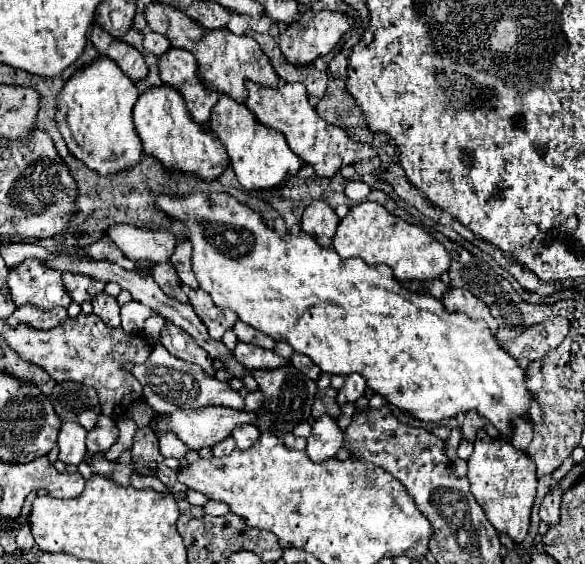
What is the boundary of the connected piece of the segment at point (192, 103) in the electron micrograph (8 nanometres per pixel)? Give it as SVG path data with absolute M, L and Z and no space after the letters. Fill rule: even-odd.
M169 49L159 57L159 75L163 85L177 89L187 105L195 123L205 125L213 105L221 97L217 91L209 91L197 79L197 61L189 51Z

